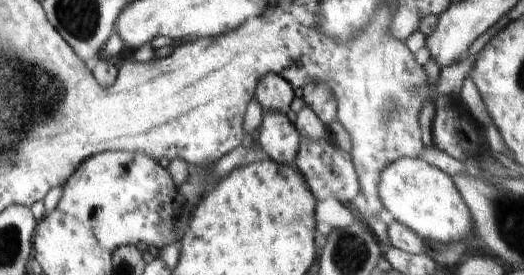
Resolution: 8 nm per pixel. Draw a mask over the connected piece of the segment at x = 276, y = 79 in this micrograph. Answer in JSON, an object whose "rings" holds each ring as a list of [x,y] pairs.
{"rings":[[[267,73],[257,83],[254,97],[261,105],[263,113],[281,111],[285,114],[290,111],[291,102],[296,98],[293,87],[275,73]]]}

